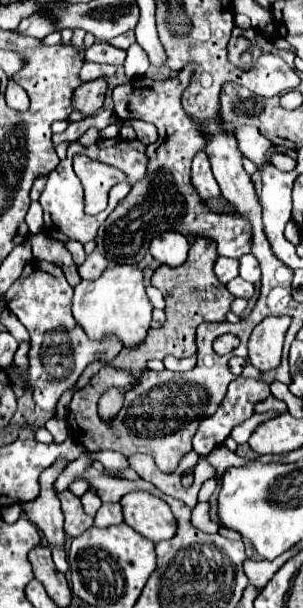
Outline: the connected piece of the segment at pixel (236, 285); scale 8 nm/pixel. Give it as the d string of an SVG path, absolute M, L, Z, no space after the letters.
M240 277L232 279L226 287L230 289L230 293L232 293L234 297L244 297L244 299L250 299L250 297L254 295L254 285L252 285L252 283L248 283L248 281L242 281Z

